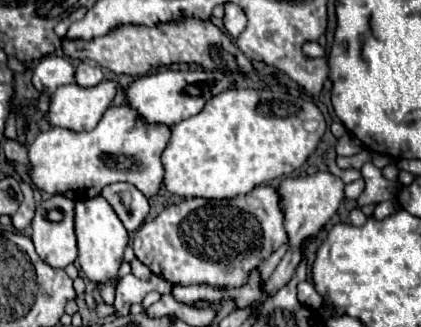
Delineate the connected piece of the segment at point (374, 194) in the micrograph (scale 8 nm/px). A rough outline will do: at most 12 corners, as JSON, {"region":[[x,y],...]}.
{"region":[[371,162],[361,168],[365,190],[357,206],[395,198],[399,182],[383,178]]}

